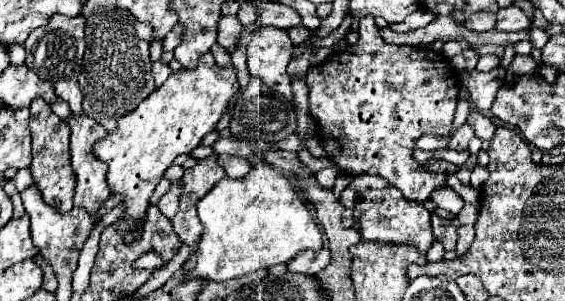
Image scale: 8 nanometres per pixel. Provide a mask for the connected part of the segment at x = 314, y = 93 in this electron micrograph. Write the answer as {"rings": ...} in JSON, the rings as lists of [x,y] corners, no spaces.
{"rings":[[[362,18],[360,20],[360,38],[354,46],[348,46],[346,50],[338,50],[334,52],[332,56],[328,56],[328,60],[320,62],[318,66],[312,66],[306,74],[306,84],[308,84],[308,100],[310,100],[310,116],[318,122],[318,138],[326,150],[326,156],[346,174],[350,176],[356,176],[356,174],[376,174],[384,180],[388,180],[392,186],[396,186],[404,198],[408,200],[414,200],[414,202],[424,202],[430,198],[432,190],[440,190],[446,186],[446,174],[434,174],[430,172],[424,164],[418,164],[414,160],[414,150],[416,150],[416,144],[414,140],[418,140],[420,136],[424,134],[434,134],[434,136],[446,136],[450,132],[450,126],[452,126],[452,120],[454,120],[454,112],[456,112],[456,102],[458,102],[458,90],[460,90],[460,82],[458,82],[458,74],[452,68],[449,59],[442,53],[430,50],[430,48],[412,48],[412,46],[394,46],[394,44],[388,44],[384,42],[374,18]]]}

